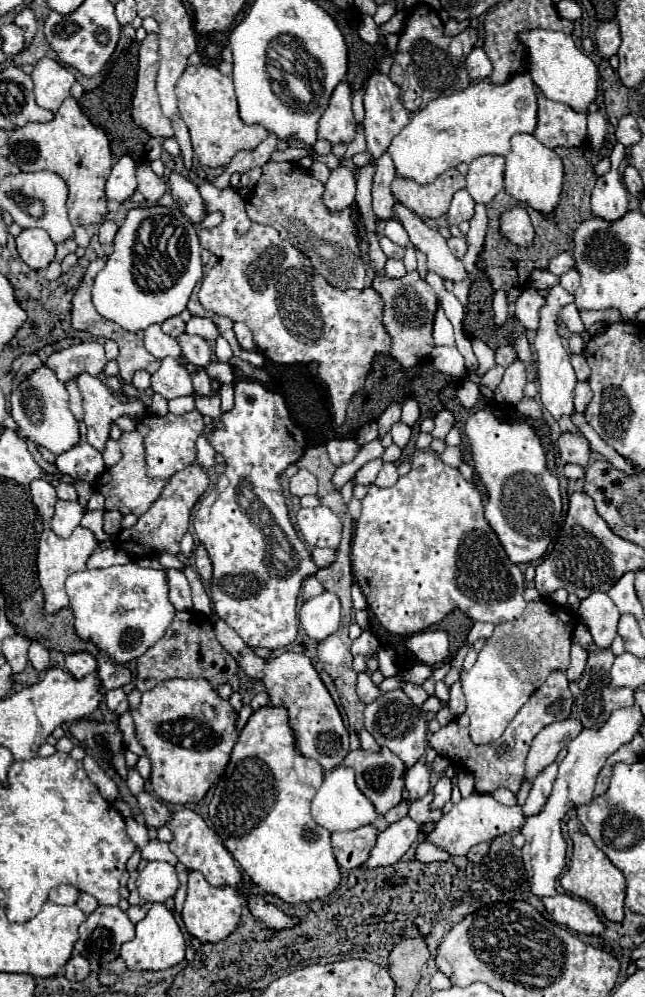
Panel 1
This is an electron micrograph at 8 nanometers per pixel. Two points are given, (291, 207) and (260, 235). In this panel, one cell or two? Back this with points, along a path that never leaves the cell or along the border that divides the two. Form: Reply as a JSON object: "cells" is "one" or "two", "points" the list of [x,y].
{"cells":"two","points":[[245,196],[244,205],[247,216],[253,222],[275,228],[282,241],[298,248],[300,253],[305,254],[311,260],[311,264]]}

